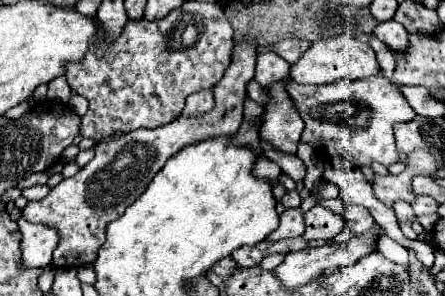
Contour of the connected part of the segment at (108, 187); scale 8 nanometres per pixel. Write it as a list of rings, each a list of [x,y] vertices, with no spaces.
[[[239,42],[229,70],[215,86],[215,106],[211,112],[201,118],[183,118],[159,128],[139,128],[127,132],[119,140],[111,140],[95,146],[95,158],[81,168],[75,176],[59,182],[43,200],[29,202],[23,208],[23,214],[31,222],[41,222],[53,226],[59,232],[59,246],[53,252],[53,268],[77,268],[93,264],[97,250],[105,242],[105,228],[109,222],[117,220],[129,204],[137,200],[149,186],[151,178],[165,166],[165,162],[175,156],[179,150],[193,142],[203,142],[207,138],[217,138],[225,134],[235,134],[243,118],[243,100],[245,86],[255,74],[255,46]]]

